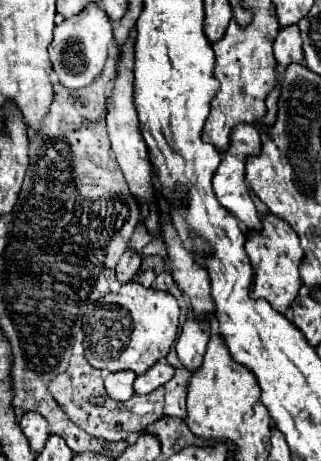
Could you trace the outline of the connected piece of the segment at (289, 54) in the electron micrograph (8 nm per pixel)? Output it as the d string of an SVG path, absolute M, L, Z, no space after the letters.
M298 25L280 29L274 41L274 57L280 67L286 67L294 61L302 61L302 37Z

